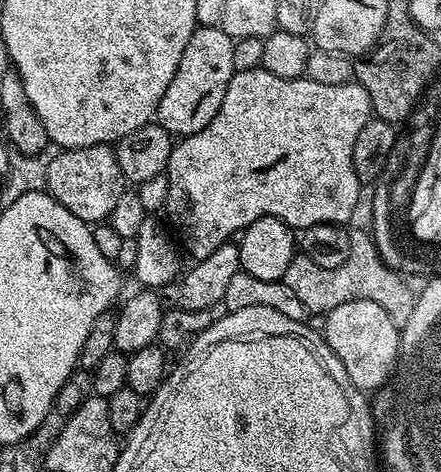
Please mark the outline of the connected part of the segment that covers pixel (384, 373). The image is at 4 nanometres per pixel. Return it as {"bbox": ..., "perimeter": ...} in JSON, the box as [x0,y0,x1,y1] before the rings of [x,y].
{"bbox":[323,300,401,390],"perimeter":[[[369,300],[342,302],[342,306],[334,306],[334,310],[327,312],[323,320],[324,343],[328,344],[332,353],[340,359],[340,368],[352,379],[353,386],[356,388],[372,388],[371,390],[383,388],[389,382],[398,364],[401,325],[396,324],[388,311],[382,306],[378,306],[378,302],[370,302]]]}

